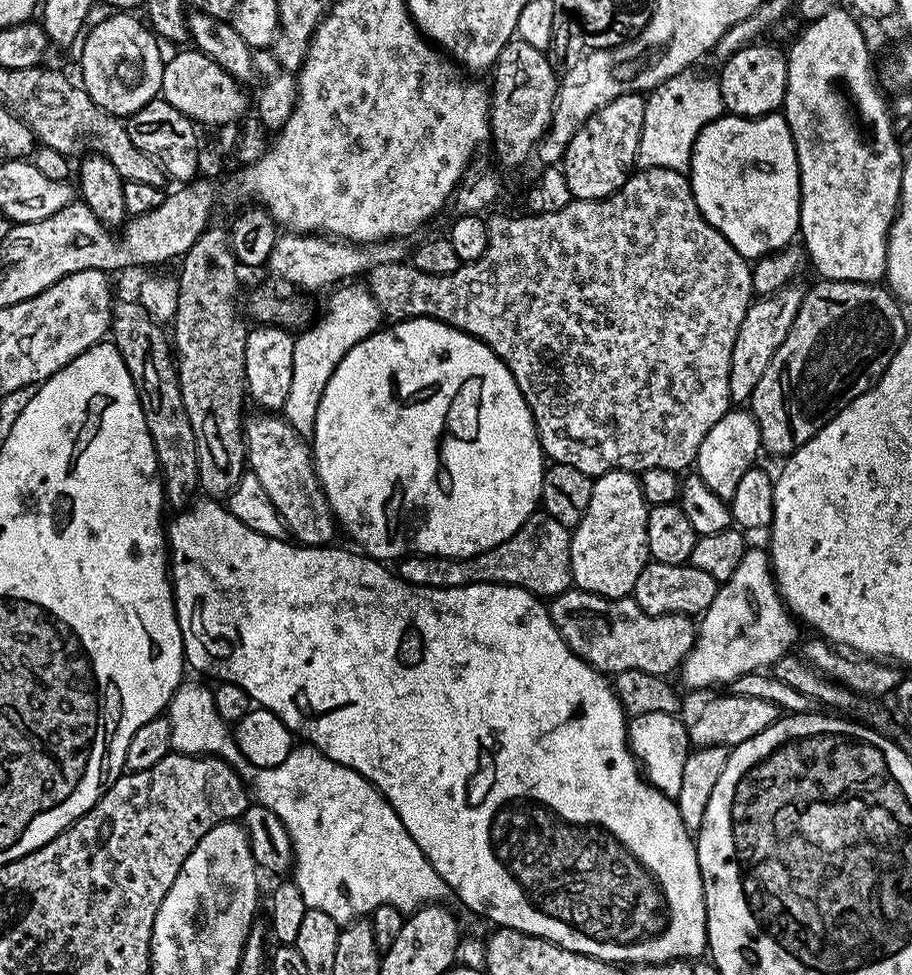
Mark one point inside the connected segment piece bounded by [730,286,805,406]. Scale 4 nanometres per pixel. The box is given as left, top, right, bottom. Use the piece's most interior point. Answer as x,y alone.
768,320

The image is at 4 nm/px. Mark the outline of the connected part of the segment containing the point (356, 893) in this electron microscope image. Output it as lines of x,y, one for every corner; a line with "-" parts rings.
294,750
277,768
252,768
246,783
255,803
266,806
282,818
292,839
294,879
308,909
323,910
341,926
367,917
378,906
388,904
411,914
425,904
439,904
449,899
446,882
430,866
426,854
404,831
402,818
388,807
381,792
373,789
362,774
342,766
315,750

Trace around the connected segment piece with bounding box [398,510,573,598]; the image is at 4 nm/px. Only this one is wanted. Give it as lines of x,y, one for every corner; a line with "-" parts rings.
537,510
506,542
477,556
405,556
399,561
401,580
427,588
457,588
471,584
512,584
541,598
555,598
573,587
570,566
572,532
562,522

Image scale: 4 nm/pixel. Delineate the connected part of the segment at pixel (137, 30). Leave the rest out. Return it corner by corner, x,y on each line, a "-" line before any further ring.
132,14
108,15
112,16
96,25
93,23
83,37
84,49
80,52
80,72
84,75
82,87
103,112
127,118
161,95
165,61
160,58
161,45
157,37
143,19
135,20

